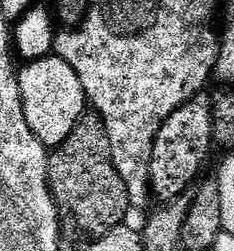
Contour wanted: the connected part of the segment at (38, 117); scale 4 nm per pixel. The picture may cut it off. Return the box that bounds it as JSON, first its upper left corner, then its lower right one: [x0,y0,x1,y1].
[18,56,89,148]

